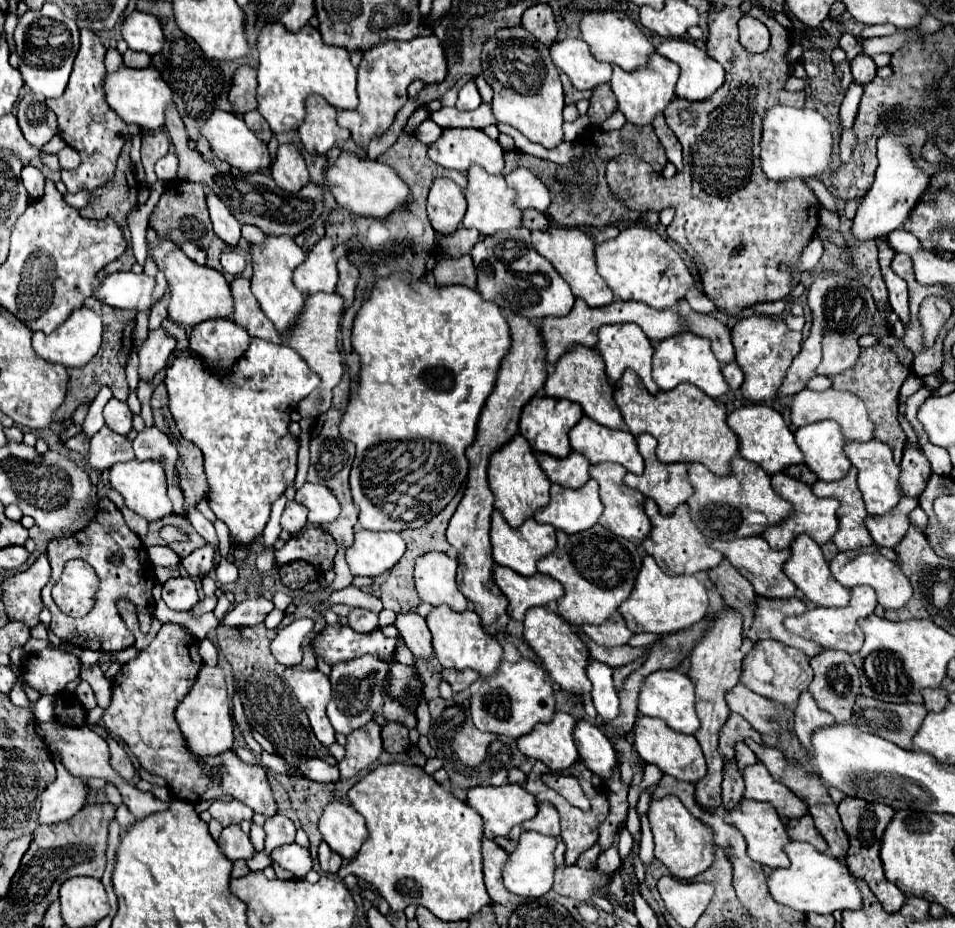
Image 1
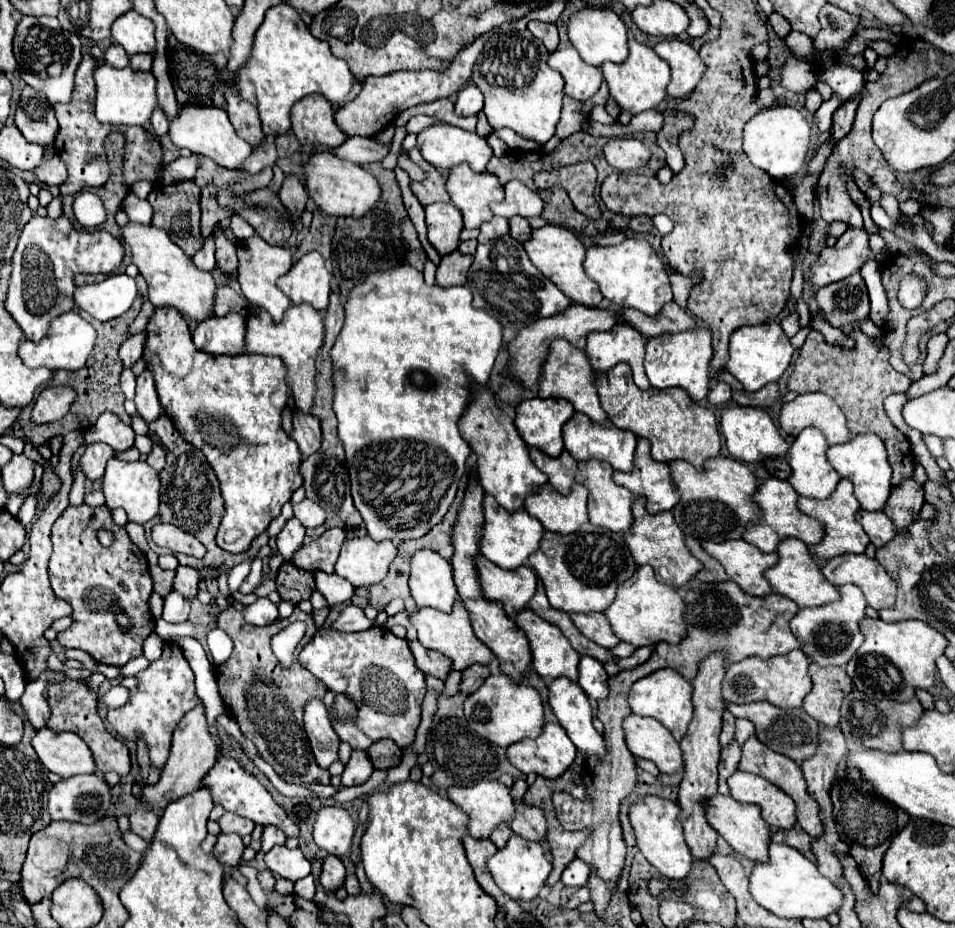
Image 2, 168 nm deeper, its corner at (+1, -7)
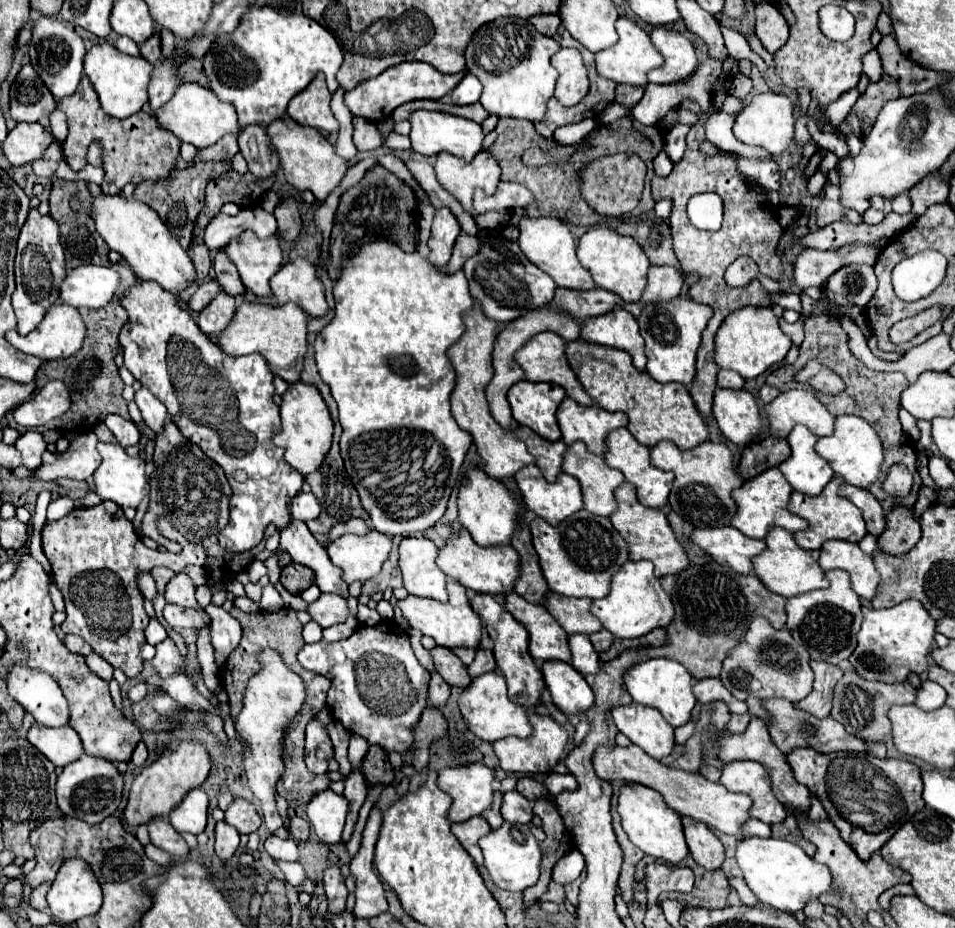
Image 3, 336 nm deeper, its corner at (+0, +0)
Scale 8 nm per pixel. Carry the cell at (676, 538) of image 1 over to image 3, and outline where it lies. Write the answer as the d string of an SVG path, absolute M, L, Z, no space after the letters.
M623 483L615 493L617 493L615 497L617 497L617 505L619 507L609 517L609 521L625 537L625 541L629 541L629 555L631 555L631 559L635 559L635 561L649 559L649 561L653 561L657 577L677 575L683 569L687 569L689 567L689 557L687 557L685 549L681 547L681 543L677 541L675 533L671 531L667 515L661 509L641 505L639 499L637 499L637 491L635 491L635 487L631 483Z

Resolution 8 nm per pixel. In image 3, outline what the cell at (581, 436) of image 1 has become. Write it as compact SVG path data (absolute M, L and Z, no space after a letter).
M569 397L559 405L557 421L563 435L561 439L567 441L567 445L583 441L595 455L605 455L607 437L613 429L629 425L629 417L625 413L609 413L597 405L583 407Z

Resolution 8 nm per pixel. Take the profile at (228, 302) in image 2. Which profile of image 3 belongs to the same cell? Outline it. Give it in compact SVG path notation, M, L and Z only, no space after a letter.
M213 279L213 281L205 281L205 283L201 283L199 289L195 291L195 295L193 295L191 301L189 301L189 309L201 313L201 311L213 301L213 297L219 295L219 293L223 293L223 287L221 287L215 279Z

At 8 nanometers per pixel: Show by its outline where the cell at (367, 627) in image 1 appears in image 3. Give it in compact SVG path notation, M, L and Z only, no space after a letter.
M321 595L315 603L307 605L307 611L313 621L317 621L321 627L331 627L335 623L345 623L349 617L347 599L339 595Z

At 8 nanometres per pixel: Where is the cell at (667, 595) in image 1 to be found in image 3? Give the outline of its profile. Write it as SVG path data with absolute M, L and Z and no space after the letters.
M627 561L611 581L611 593L599 601L593 601L591 613L603 623L615 637L643 637L657 627L667 627L673 621L673 601L663 591L661 581L653 575L651 561Z

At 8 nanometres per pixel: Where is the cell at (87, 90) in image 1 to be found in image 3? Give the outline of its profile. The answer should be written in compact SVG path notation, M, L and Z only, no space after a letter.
M83 75L77 91L71 97L59 99L57 109L61 109L67 115L67 125L69 125L69 135L61 143L63 157L69 163L73 171L81 171L87 163L87 149L93 141L101 141L105 155L103 155L103 169L105 169L105 181L101 185L103 193L115 195L119 193L127 183L141 183L141 181L161 181L167 177L167 173L175 167L175 159L179 155L179 145L181 141L167 129L163 129L157 121L155 115L149 115L145 111L139 111L127 119L115 119L103 113L97 93Z

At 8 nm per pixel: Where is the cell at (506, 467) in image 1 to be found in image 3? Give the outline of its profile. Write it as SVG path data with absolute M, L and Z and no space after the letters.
M475 303L475 309L467 313L467 329L463 337L449 349L449 359L457 371L457 389L451 393L451 409L457 425L467 431L473 437L473 443L477 445L477 453L485 461L483 471L501 481L507 477L515 477L515 473L527 465L535 463L535 457L527 451L523 441L515 435L515 427L503 429L493 417L491 409L485 397L485 387L493 379L493 365L491 365L491 351L493 351L493 341L495 341L495 327L491 319L483 315L479 305Z

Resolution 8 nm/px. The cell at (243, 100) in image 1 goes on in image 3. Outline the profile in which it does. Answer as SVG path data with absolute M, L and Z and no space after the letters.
M247 125L239 135L239 149L255 177L265 179L279 169L277 151L273 149L263 125Z

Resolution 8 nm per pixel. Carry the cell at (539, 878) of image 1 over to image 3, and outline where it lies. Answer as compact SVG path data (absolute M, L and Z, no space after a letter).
M503 823L497 831L491 831L487 837L481 837L479 847L483 849L485 867L499 889L525 891L527 887L537 883L543 855L541 855L539 843L535 841L535 837L527 825Z

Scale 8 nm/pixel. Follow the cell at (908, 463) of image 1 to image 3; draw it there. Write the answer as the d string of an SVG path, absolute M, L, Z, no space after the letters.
M895 505L887 513L887 527L879 537L879 549L891 555L903 555L915 547L921 537L921 523L915 519L913 507Z

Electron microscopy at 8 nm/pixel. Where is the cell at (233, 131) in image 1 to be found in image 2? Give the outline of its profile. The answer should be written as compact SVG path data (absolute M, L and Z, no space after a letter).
M188 104L186 108L182 108L180 116L170 120L168 136L174 146L188 148L192 154L212 158L224 168L240 168L240 164L252 154L252 146L234 132L228 114L222 108L198 108L194 104Z

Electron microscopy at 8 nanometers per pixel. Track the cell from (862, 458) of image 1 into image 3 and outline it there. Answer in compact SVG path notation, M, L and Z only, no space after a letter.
M855 415L837 417L835 419L835 433L819 439L815 449L823 459L829 461L835 475L843 477L849 485L855 485L859 489L869 489L881 477L881 467L885 461L883 445L881 445L879 435L875 433L875 429L865 419L859 419Z

